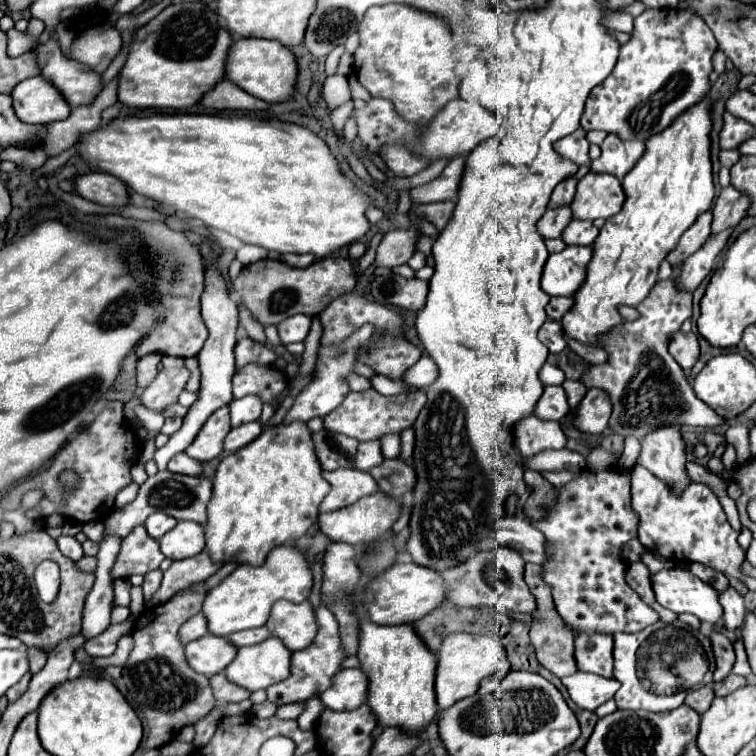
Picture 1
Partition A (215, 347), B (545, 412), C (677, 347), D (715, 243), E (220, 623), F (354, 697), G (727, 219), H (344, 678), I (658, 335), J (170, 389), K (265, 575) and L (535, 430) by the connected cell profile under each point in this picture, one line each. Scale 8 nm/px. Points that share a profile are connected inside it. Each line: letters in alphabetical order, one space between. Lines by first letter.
A
B
C
D
E K
F H
G
I
J
L

